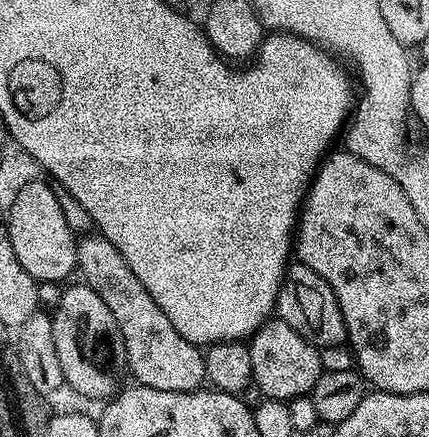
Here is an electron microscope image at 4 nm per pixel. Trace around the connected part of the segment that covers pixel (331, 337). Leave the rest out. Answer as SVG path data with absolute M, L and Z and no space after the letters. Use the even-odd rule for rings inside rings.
M296 261L290 262L285 280L277 294L277 305L275 308L276 318L281 319L295 333L303 336L308 343L313 343L318 349L327 346L339 346L346 342L345 322L343 313L339 309L339 301L335 301L335 293L315 269L307 269L307 265Z

